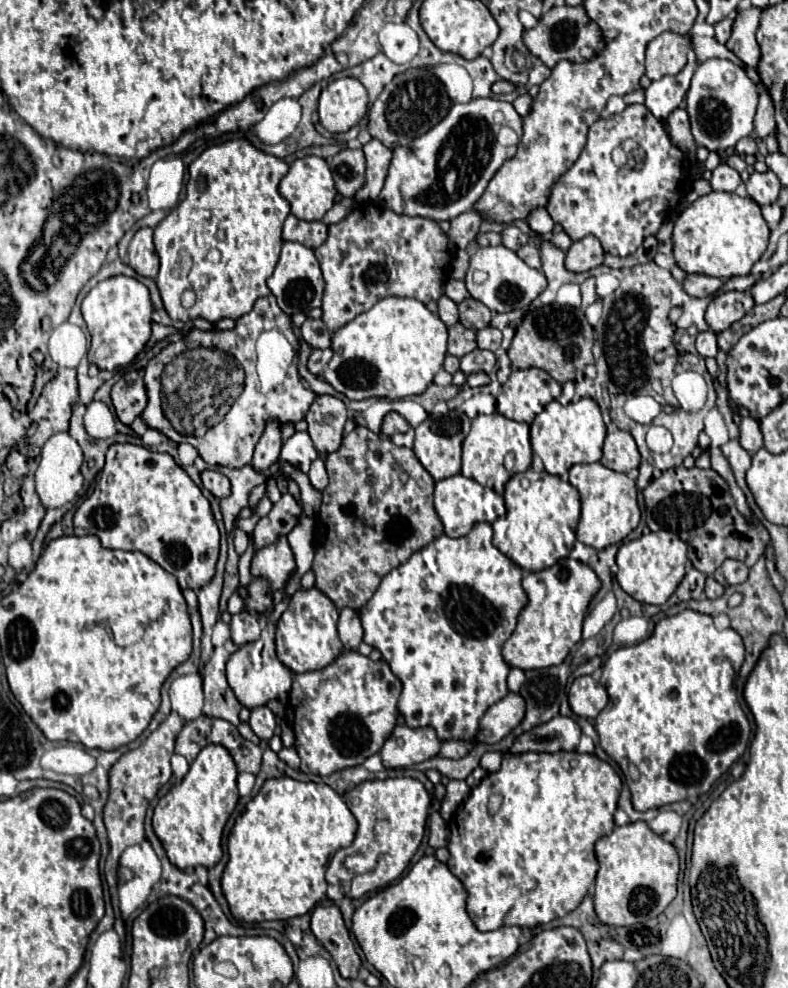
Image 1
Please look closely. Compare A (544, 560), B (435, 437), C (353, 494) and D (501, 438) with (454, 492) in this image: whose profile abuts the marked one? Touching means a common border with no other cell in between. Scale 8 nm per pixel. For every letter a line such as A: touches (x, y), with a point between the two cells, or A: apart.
A: touches (505, 509)
B: touches (447, 477)
C: touches (435, 509)
D: touches (481, 484)

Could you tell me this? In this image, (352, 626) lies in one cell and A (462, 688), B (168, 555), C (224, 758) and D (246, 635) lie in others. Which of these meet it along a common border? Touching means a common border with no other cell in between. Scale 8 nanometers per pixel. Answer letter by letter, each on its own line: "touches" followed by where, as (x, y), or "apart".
A: touches (361, 625)
B: apart
C: apart
D: apart

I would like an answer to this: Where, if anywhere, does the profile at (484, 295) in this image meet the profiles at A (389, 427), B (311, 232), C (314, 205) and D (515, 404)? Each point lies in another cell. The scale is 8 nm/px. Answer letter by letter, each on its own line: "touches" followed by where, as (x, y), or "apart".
A: apart
B: apart
C: apart
D: apart

